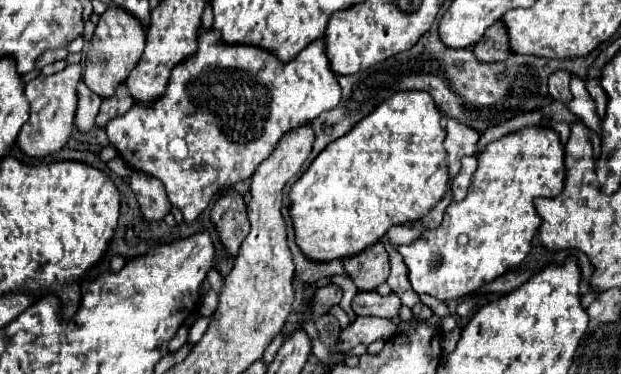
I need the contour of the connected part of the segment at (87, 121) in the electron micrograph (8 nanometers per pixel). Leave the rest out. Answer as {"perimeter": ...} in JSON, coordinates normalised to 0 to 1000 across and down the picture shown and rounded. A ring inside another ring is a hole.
{"perimeter":[[[130,219],[127,241],[124,241],[124,257],[127,257],[127,278],[124,278],[124,310],[121,310],[121,337],[124,337],[124,353],[137,358],[150,342],[153,332],[153,310],[159,299],[159,283],[163,283],[163,262],[156,251],[150,251],[137,219]]]}

